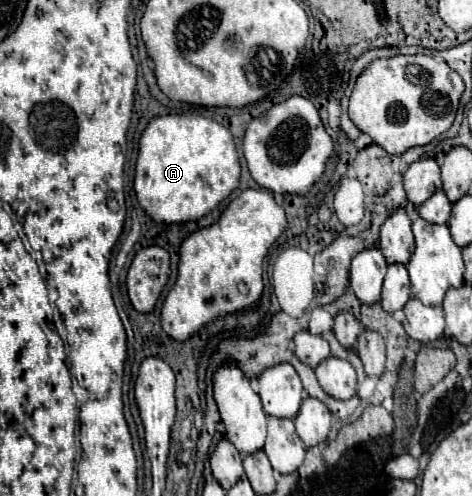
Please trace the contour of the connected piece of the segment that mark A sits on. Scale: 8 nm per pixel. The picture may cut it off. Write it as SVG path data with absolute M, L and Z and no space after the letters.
M161 115L153 117L139 139L139 157L135 163L135 193L141 207L157 223L183 223L195 221L215 209L231 191L237 187L241 175L239 155L233 143L231 133L205 117L187 117L187 115Z

